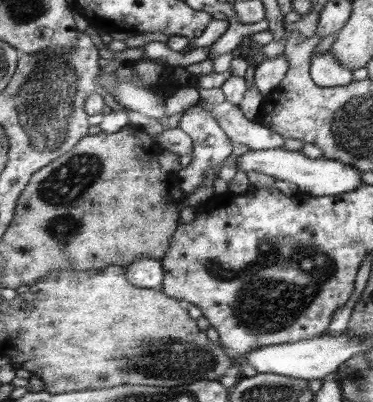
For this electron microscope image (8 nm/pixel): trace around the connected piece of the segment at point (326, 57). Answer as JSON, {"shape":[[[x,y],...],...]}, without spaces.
{"shape":[[[329,50],[311,54],[310,76],[323,87],[344,86],[354,81],[352,69],[345,67]]]}

